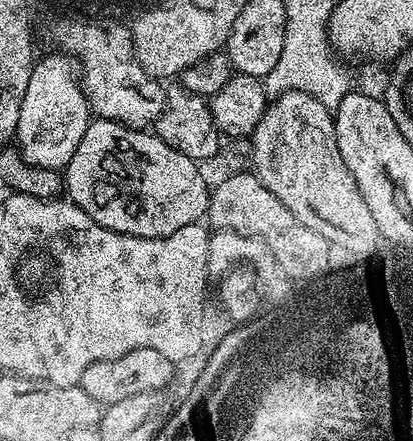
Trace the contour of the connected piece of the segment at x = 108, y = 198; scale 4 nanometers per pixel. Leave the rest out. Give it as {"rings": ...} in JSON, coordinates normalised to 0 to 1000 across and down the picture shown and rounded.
{"rings":[[[228,270],[172,367],[153,385],[153,426],[165,451],[186,463],[240,512],[310,535],[395,540],[479,506],[506,478],[508,420],[487,401],[479,365],[433,349],[368,297],[312,290],[276,272]]]}

